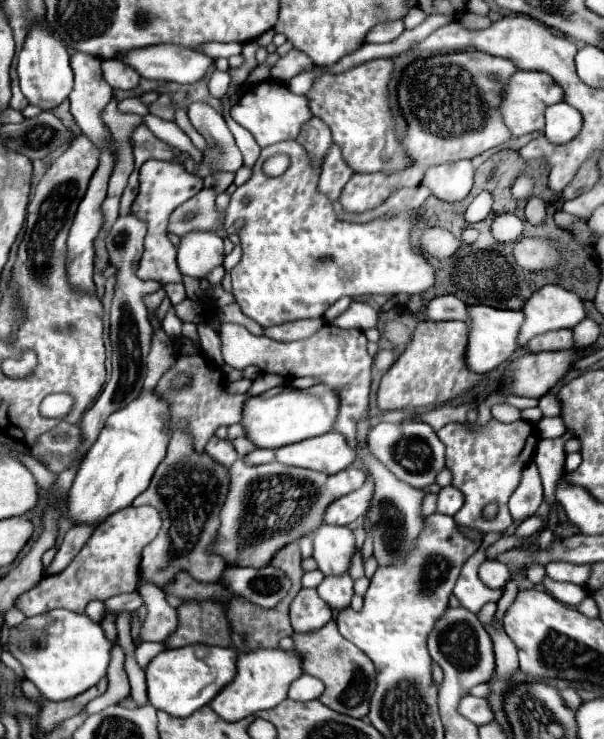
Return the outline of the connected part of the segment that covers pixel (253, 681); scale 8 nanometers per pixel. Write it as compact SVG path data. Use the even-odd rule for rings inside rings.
M256 649L242 653L238 651L238 675L228 683L210 703L210 707L226 721L240 721L248 715L256 715L264 709L274 709L288 697L288 687L302 675L300 655L284 649Z

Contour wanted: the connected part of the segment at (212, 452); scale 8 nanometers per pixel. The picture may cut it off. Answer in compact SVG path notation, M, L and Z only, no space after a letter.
M216 435L214 437L210 437L210 441L208 441L208 445L206 445L206 451L208 451L208 455L212 457L212 459L216 459L218 463L222 463L222 465L232 465L240 455L236 453L236 449L234 449L234 445L230 443L230 439L218 439Z

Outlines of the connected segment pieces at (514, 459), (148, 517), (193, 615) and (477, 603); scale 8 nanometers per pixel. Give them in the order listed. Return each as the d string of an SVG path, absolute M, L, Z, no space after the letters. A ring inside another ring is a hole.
M492 419L490 425L480 433L468 431L468 423L448 423L438 431L438 437L446 447L446 467L452 473L452 487L462 491L464 495L464 505L454 515L454 521L460 527L476 529L480 533L506 531L514 523L506 503L520 483L522 469L534 455L538 443L536 429L526 421L516 421L506 425ZM488 503L498 505L498 513L494 519L482 517L482 511Z
M130 505L126 509L112 513L112 517L108 517L98 525L90 541L64 571L42 579L36 587L26 591L18 599L16 607L26 617L34 617L52 609L68 609L74 613L84 613L88 601L92 599L106 601L112 595L136 591L142 549L158 535L160 525L162 525L160 515L150 505L142 505L142 507Z
M216 601L184 603L178 609L178 617L178 629L166 639L170 649L194 643L230 647L230 625L224 609Z
M478 549L462 567L462 573L454 587L454 595L458 597L460 605L470 609L472 613L478 613L486 603L498 601L503 595L500 589L490 589L480 581L478 567L484 559L486 559L484 549Z

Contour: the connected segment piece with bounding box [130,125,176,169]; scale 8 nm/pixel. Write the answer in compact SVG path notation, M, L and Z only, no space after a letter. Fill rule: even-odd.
M138 125L134 129L134 133L130 135L132 141L132 151L134 151L134 167L140 169L140 165L148 159L164 159L164 161L172 161L176 157L174 149L160 141L158 137L154 137L150 133L150 129L146 125Z

